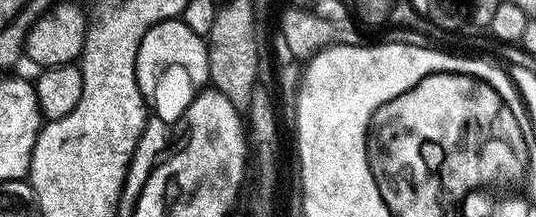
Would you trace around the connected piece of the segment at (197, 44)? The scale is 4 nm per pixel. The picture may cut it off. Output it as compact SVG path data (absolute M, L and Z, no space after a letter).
M177 17L156 23L142 37L136 54L136 80L145 104L159 122L171 125L181 122L188 106L209 82L208 44L205 36L194 33L183 18Z

